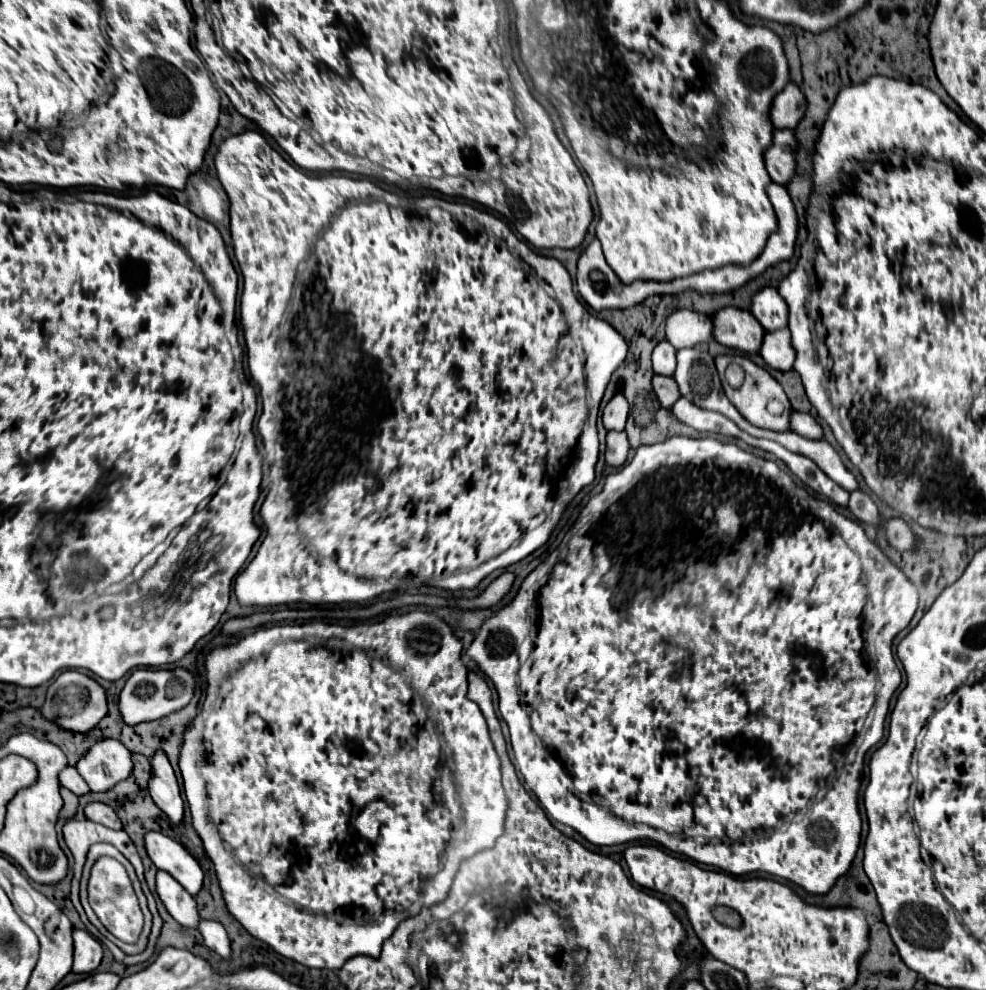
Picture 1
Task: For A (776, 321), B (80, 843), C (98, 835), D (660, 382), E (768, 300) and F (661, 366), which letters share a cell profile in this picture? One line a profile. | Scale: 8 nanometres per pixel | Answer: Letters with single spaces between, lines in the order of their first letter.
A E
B C
D
F

